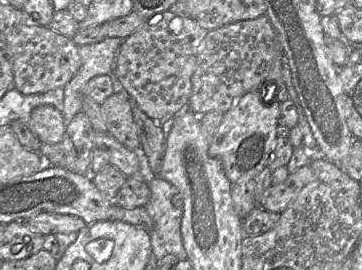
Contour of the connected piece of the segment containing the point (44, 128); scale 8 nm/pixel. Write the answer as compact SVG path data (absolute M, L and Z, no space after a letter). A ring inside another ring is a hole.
M48 104L32 110L28 126L41 142L50 144L59 144L66 128L62 112Z

